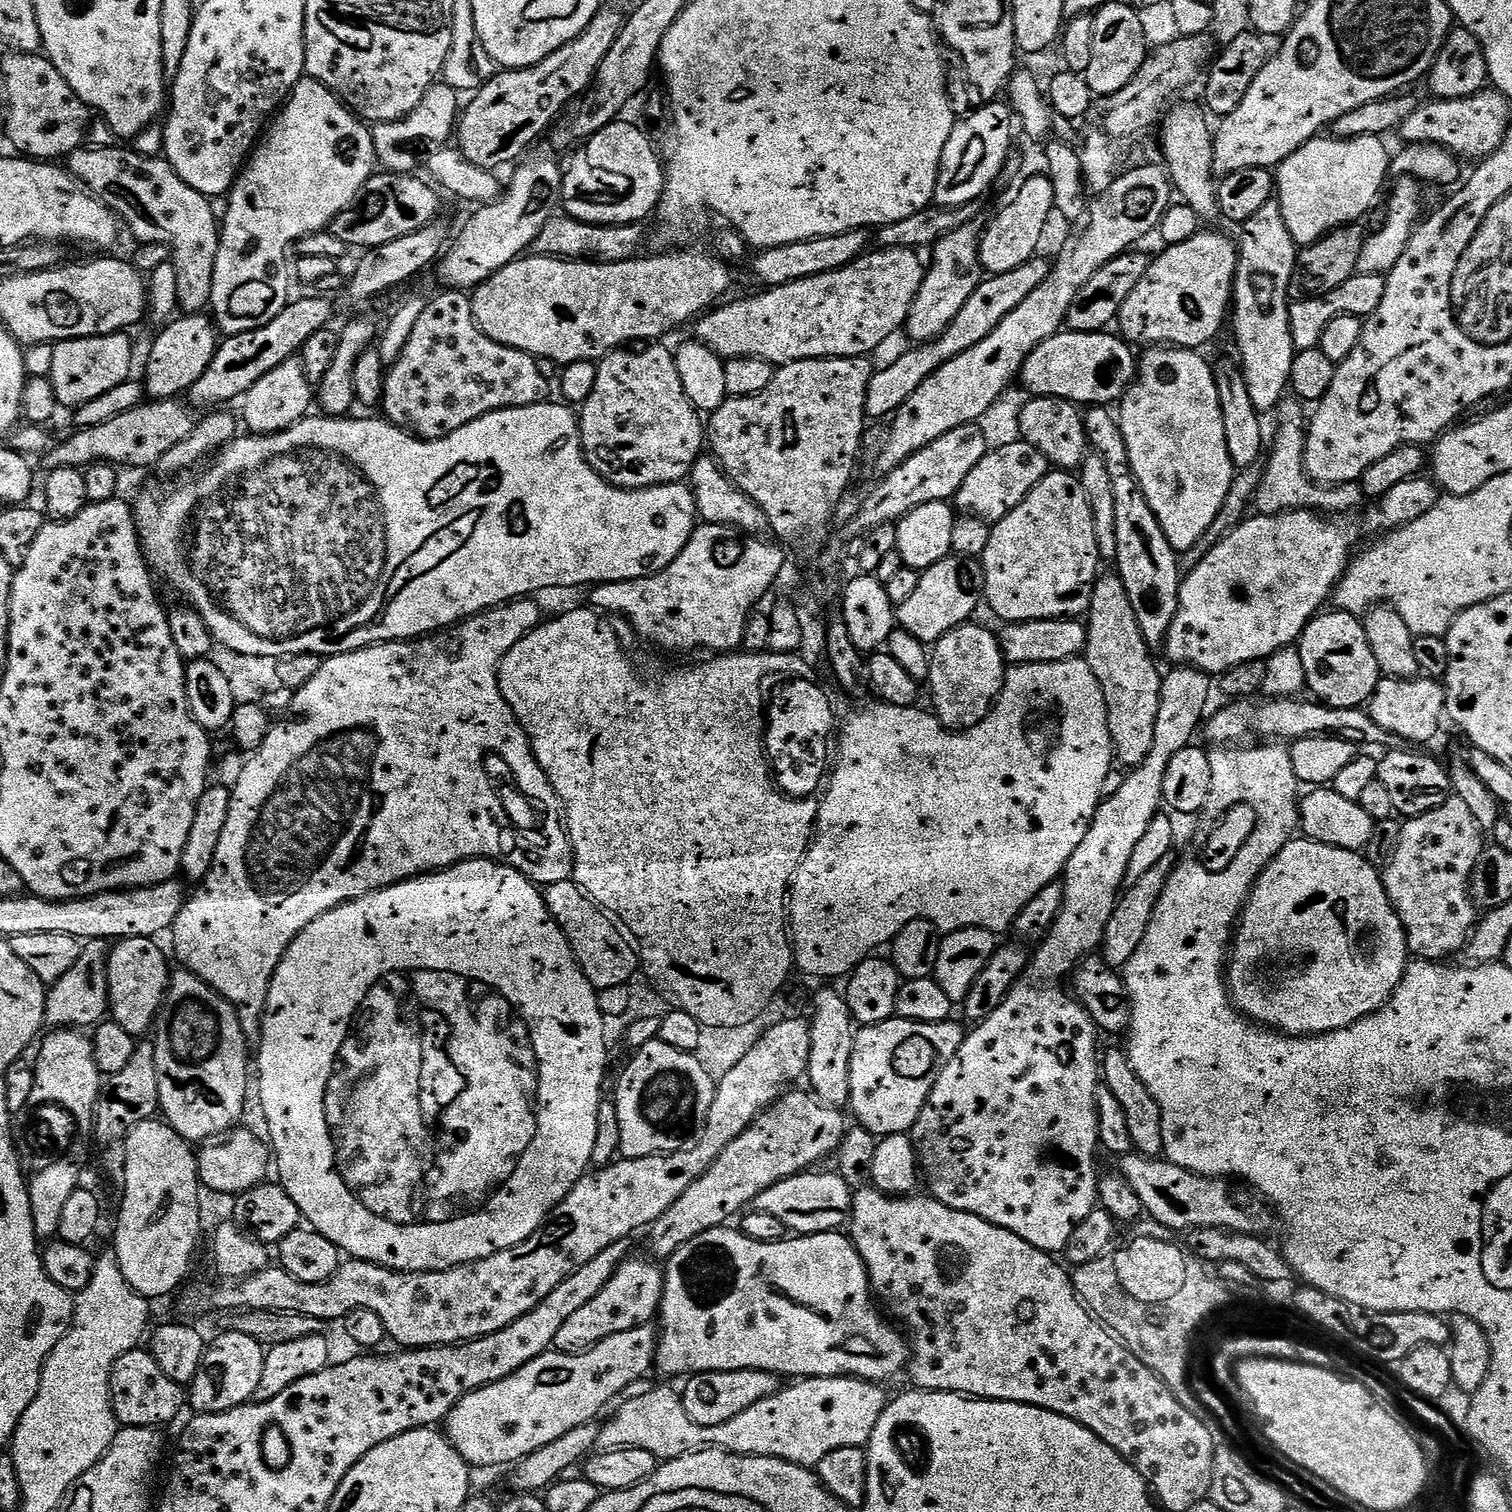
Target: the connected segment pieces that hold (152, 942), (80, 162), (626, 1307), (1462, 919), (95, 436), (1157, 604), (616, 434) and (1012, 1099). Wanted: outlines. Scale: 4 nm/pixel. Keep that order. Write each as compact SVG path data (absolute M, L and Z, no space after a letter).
M150 936L115 941L108 953L108 1007L111 1019L137 1038L153 1031L156 1015L164 1005L170 983L170 967L157 941Z
M81 146L77 152L66 157L67 171L71 172L86 191L98 202L109 208L137 236L140 244L165 244L170 249L170 261L176 267L178 278L178 308L184 314L200 314L212 303L214 262L218 259L220 228L212 213L212 201L198 190L186 186L178 178L167 159L141 156L135 150L124 148L96 148L91 152L88 146Z
M625 1259L610 1278L610 1282L602 1286L598 1298L590 1298L590 1302L586 1302L582 1310L566 1318L566 1323L559 1328L558 1335L554 1338L552 1348L567 1356L577 1356L588 1352L598 1346L598 1342L614 1334L647 1325L651 1321L648 1319L657 1315L660 1298L664 1293L664 1273L661 1265L651 1264L656 1262L648 1260Z
M1454 794L1442 802L1442 806L1403 821L1402 842L1398 842L1398 850L1394 850L1394 858L1390 858L1382 875L1386 894L1408 936L1409 953L1415 959L1444 962L1447 956L1454 955L1459 948L1461 951L1467 945L1472 929L1478 923L1478 905L1472 898L1470 887L1472 871L1485 847L1486 836L1478 822L1474 822L1474 814L1470 814L1466 802Z
M176 398L142 402L134 410L118 414L118 418L110 418L110 422L102 422L102 426L73 431L73 436L66 437L61 444L60 441L53 443L52 449L44 453L42 463L48 470L60 467L83 470L97 462L107 462L113 466L129 464L132 468L159 465L166 450L174 450L174 446L190 438L196 429L197 413L187 403L180 402Z
M1108 406L1089 407L1084 412L1084 425L1089 447L1102 458L1106 471L1110 473L1110 482L1114 482L1115 571L1126 586L1126 594L1130 594L1130 606L1134 606L1134 618L1138 618L1142 638L1149 648L1163 649L1174 614L1178 614L1182 579L1182 568L1180 572L1180 564L1176 561L1179 560L1178 554L1170 542L1166 542L1166 534L1162 534L1162 526L1158 526L1158 518L1154 510L1150 510L1150 502L1146 502L1142 486L1132 475L1130 450L1126 450L1126 438L1113 409Z
M644 346L641 352L636 350L617 350L609 352L603 360L597 363L598 382L594 382L594 390L590 390L590 398L579 409L580 445L584 448L584 456L590 462L592 469L608 483L616 488L653 488L659 484L681 483L691 473L692 467L700 459L706 448L706 424L701 413L692 405L690 398L686 398L686 390L682 390L682 378L678 378L678 366L673 349L656 348L660 346Z
M1176 666L1171 670L1173 672L1169 676L1167 673L1160 681L1158 726L1154 726L1154 746L1150 748L1150 754L1146 759L1142 763L1135 765L1125 775L1122 787L1111 798L1101 800L1098 810L1090 822L1090 830L1086 830L1086 838L1082 838L1078 850L1074 850L1074 854L1070 854L1068 865L1064 867L1062 873L1064 904L1060 908L1058 918L1052 923L1052 929L1048 931L1048 935L1043 940L1039 941L1037 948L1040 949L1037 952L1033 951L1031 953L1027 973L1021 976L1020 981L1010 990L1010 994L1006 994L1004 1004L998 1006L998 1010L994 1010L994 1014L990 1014L990 1018L979 1021L973 1027L976 1028L973 1032L971 1029L965 1035L958 1054L954 1054L954 1058L950 1058L950 1062L946 1066L946 1070L942 1070L938 1082L934 1082L934 1090L930 1094L930 1098L922 1106L922 1114L910 1133L912 1144L916 1148L919 1171L924 1176L925 1174L928 1175L927 1191L935 1196L938 1202L942 1202L959 1212L974 1214L978 1218L982 1218L999 1228L1010 1230L1014 1234L1018 1234L1018 1238L1030 1242L1030 1246L1034 1246L1038 1250L1049 1254L1057 1254L1056 1252L1063 1253L1070 1242L1070 1234L1074 1234L1076 1227L1097 1208L1098 1197L1096 1191L1100 1185L1101 1177L1101 1173L1099 1171L1096 1172L1096 1148L1098 1152L1098 1149L1101 1147L1100 1123L1098 1122L1098 1114L1096 1113L1096 1092L1102 1087L1102 1064L1098 1059L1098 1052L1096 1056L1096 1036L1098 1037L1098 1029L1095 1022L1092 1021L1092 1016L1085 1010L1083 1004L1069 995L1069 993L1068 997L1064 993L1063 986L1056 983L1063 976L1071 977L1076 969L1080 967L1082 961L1093 955L1103 945L1106 926L1114 914L1116 902L1120 899L1122 889L1125 887L1128 878L1128 867L1130 866L1130 858L1134 855L1134 846L1138 846L1138 841L1146 835L1146 830L1150 826L1150 822L1154 822L1154 818L1161 815L1162 809L1165 807L1164 795L1162 794L1162 781L1166 778L1166 769L1170 767L1170 758L1174 758L1174 754L1178 754L1178 750L1189 747L1195 741L1192 739L1195 738L1196 732L1198 736L1198 729L1205 723L1206 713L1209 711L1208 699L1212 696L1212 688L1214 692L1213 677L1209 673L1201 672L1199 668Z

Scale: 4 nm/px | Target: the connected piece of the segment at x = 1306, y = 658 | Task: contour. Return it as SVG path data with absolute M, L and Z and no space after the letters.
M1331 611L1313 616L1312 621L1305 626L1304 633L1300 635L1298 651L1302 658L1304 682L1307 691L1309 693L1312 691L1311 695L1317 701L1327 704L1330 708L1358 708L1367 705L1368 701L1372 699L1374 690L1382 678L1382 673L1378 662L1374 662L1370 642L1366 642L1363 623L1353 613Z

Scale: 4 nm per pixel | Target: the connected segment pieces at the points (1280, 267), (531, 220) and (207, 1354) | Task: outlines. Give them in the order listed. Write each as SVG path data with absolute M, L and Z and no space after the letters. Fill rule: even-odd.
M1274 198L1270 202L1266 202L1266 206L1262 206L1262 210L1254 213L1254 218L1250 218L1239 229L1238 235L1238 259L1236 262L1236 282L1234 285L1234 307L1230 312L1230 328L1236 331L1236 348L1240 351L1238 355L1238 363L1244 370L1244 377L1246 378L1246 390L1250 390L1250 402L1254 402L1256 411L1261 414L1267 414L1268 411L1279 409L1282 401L1285 399L1286 393L1290 388L1290 370L1294 358L1298 354L1297 348L1292 341L1290 334L1290 310L1288 309L1290 303L1290 295L1288 296L1288 287L1291 289L1294 284L1294 277L1296 274L1296 257L1298 255L1298 245L1294 242L1294 238L1290 238L1290 230L1286 230L1286 222L1282 219L1282 210L1280 209L1279 199Z
M548 156L527 160L519 165L521 168L513 174L512 181L509 184L507 181L506 191L500 199L477 207L476 213L465 222L464 229L457 236L455 233L438 264L440 276L448 283L445 285L449 289L472 290L478 284L485 284L495 272L525 255L542 228L554 216L562 196L565 173L562 168L560 172L559 162Z
M225 1330L216 1341L209 1343L200 1359L200 1369L191 1377L192 1385L187 1385L186 1400L196 1414L205 1412L225 1412L247 1404L257 1395L264 1369L265 1349L254 1338Z

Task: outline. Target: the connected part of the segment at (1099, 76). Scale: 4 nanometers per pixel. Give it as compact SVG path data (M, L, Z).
M1109 2L1094 13L1094 58L1090 58L1086 73L1093 97L1108 96L1122 90L1138 73L1143 60L1148 56L1150 43L1144 37L1144 24L1140 16L1141 13L1128 2Z

